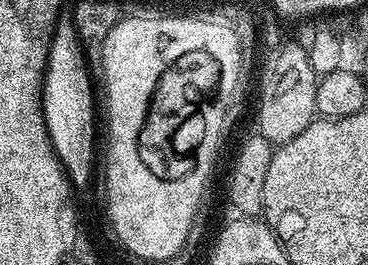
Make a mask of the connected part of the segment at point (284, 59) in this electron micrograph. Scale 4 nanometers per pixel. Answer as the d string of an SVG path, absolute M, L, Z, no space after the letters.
M294 42L290 48L285 49L270 67L266 76L266 88L263 91L263 123L261 126L264 128L265 138L269 140L272 146L288 144L293 138L297 138L297 134L301 134L301 130L305 130L317 119L315 111L315 103L317 102L316 83L317 75L313 66L310 65L309 56L298 42Z

